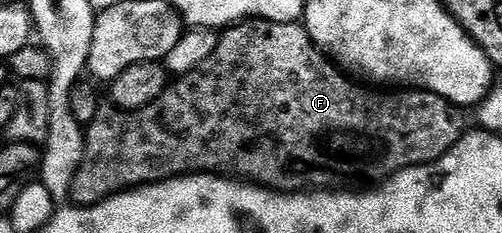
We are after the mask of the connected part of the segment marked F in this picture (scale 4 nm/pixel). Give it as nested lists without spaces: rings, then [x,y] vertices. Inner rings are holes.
[[[254,18],[245,20],[229,25],[225,34],[221,33],[216,39],[216,47],[214,52],[210,52],[210,56],[206,56],[206,60],[198,68],[194,68],[188,74],[177,77],[175,81],[169,85],[168,89],[164,90],[158,97],[151,102],[141,107],[140,110],[123,110],[121,108],[104,108],[97,114],[96,119],[92,121],[86,128],[85,136],[82,138],[82,157],[79,159],[76,167],[76,175],[72,178],[70,187],[70,198],[75,205],[78,206],[95,206],[97,202],[104,201],[105,198],[111,198],[113,194],[119,194],[126,190],[131,190],[141,184],[151,184],[153,182],[165,182],[168,178],[179,178],[186,174],[199,174],[201,172],[206,174],[219,174],[221,176],[235,176],[240,180],[251,180],[259,185],[267,186],[269,188],[279,188],[285,192],[300,192],[305,188],[352,188],[355,187],[355,182],[368,182],[364,184],[379,184],[389,176],[398,173],[400,170],[405,170],[411,166],[421,166],[427,162],[438,160],[443,154],[449,150],[462,136],[462,129],[460,130],[460,114],[461,111],[453,106],[451,102],[446,101],[442,96],[432,94],[429,90],[421,90],[419,88],[404,88],[399,92],[392,92],[396,94],[379,94],[379,89],[369,88],[367,85],[361,84],[359,81],[353,80],[349,75],[345,74],[343,70],[337,68],[325,56],[320,49],[318,49],[312,42],[312,38],[308,34],[307,28],[300,22],[267,22],[264,18]]]

